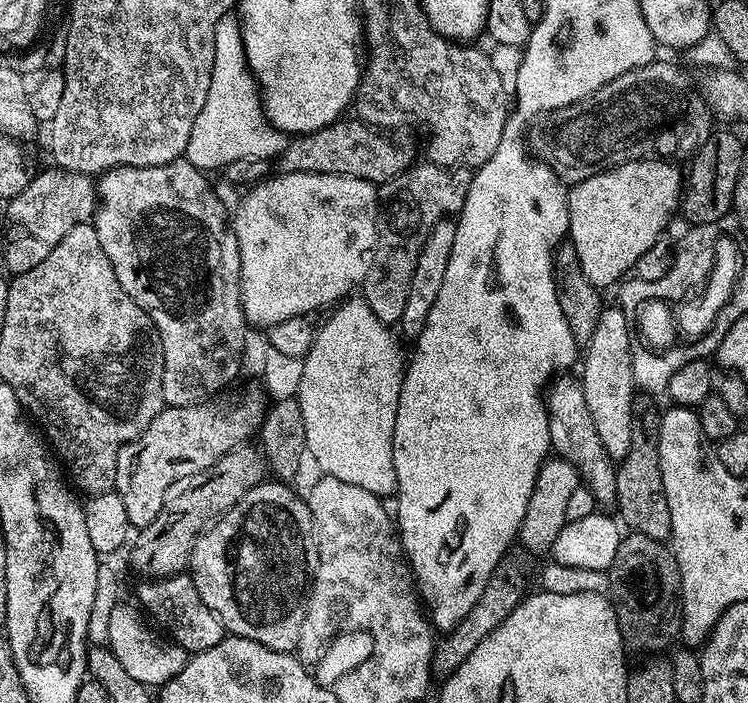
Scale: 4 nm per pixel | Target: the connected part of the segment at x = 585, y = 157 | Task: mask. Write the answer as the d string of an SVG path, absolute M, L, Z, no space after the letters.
M653 62L646 66L638 66L618 78L614 78L606 86L602 86L594 94L584 100L559 108L557 112L549 112L539 121L540 129L536 137L531 137L530 148L537 157L549 164L560 180L571 186L581 184L599 172L608 172L619 164L627 164L630 160L647 160L656 158L669 162L687 161L695 156L696 151L706 142L708 135L714 131L714 117L708 103L701 96L699 87L688 81L688 76L676 64L660 64Z

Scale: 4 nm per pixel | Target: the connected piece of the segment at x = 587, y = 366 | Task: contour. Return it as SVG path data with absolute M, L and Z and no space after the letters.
M619 306L601 307L600 317L594 326L594 334L586 342L582 352L582 364L584 360L584 376L582 383L586 394L586 407L590 410L590 418L594 427L598 429L598 438L602 438L602 446L606 454L614 462L622 461L630 450L630 430L632 429L632 402L638 395L634 374L631 372L631 344L633 337L630 335L630 327L624 317L624 312Z

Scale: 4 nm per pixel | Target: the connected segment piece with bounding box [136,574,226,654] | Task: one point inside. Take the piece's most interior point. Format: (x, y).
(173, 600)

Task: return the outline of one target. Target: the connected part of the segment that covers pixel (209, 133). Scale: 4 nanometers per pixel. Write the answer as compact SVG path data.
M225 14L218 22L218 26L214 26L214 70L210 78L210 90L206 94L206 102L202 102L202 110L198 110L198 118L194 118L194 130L190 130L186 158L198 169L216 168L216 170L222 170L238 158L272 160L279 157L285 143L285 133L279 132L264 119L258 85L248 68L248 59L244 56L244 43L240 33L239 19L235 15Z

